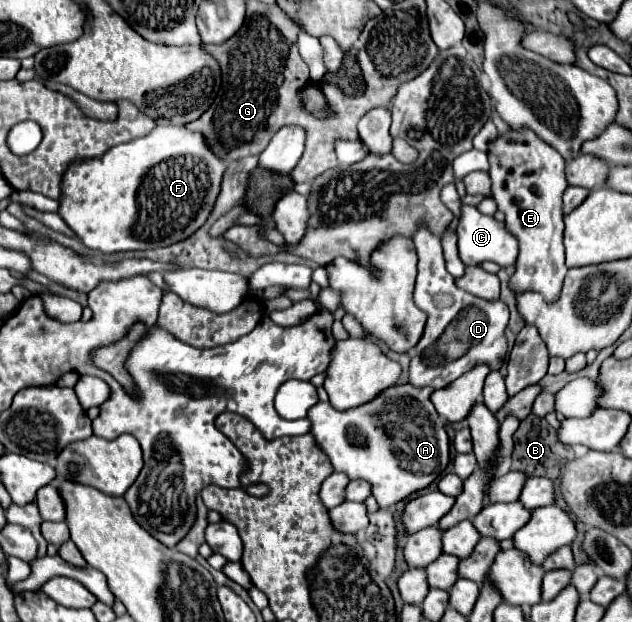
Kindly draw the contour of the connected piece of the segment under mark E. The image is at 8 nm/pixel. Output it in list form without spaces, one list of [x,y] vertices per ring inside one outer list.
[[[510,130],[498,136],[490,144],[488,156],[492,198],[496,200],[498,210],[506,214],[508,230],[520,242],[516,272],[510,278],[510,290],[514,294],[538,292],[546,302],[556,302],[568,272],[562,246],[562,192],[568,186],[564,174],[564,158],[560,152],[544,144],[532,130]]]

